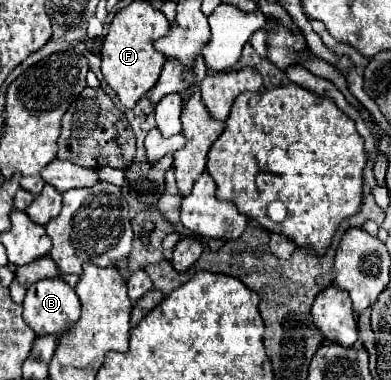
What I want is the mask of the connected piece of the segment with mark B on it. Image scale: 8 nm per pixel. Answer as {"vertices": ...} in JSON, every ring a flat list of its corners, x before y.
{"vertices":[[43,278,27,288,23,300,23,318,35,334,61,336,81,314,75,290,61,278]]}

